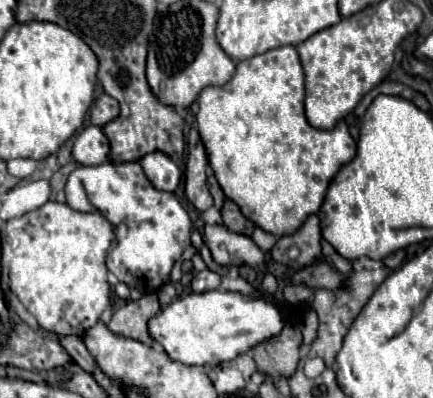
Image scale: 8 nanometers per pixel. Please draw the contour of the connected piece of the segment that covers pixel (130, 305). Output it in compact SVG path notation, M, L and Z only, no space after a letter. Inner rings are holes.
M144 295L142 299L128 301L124 307L116 309L108 323L108 329L122 337L130 337L144 345L152 345L154 341L148 333L148 321L158 311L160 311L160 305L156 295Z

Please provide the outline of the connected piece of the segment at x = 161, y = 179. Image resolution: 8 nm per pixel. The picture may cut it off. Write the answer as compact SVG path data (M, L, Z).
M160 151L148 153L148 157L140 159L140 165L142 165L148 181L152 181L152 185L156 185L156 189L174 191L178 187L180 169L166 153L160 153Z

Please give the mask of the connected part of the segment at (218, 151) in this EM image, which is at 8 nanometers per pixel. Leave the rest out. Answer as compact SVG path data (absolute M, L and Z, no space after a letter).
M284 45L284 47L276 47L276 49L270 49L262 55L254 55L250 59L244 59L236 65L236 73L234 77L222 85L222 87L206 87L202 89L202 93L198 95L198 105L200 105L200 111L196 113L196 123L198 123L198 131L200 131L200 137L202 137L202 143L206 147L206 153L208 153L208 161L210 161L210 167L214 169L214 175L222 187L222 191L226 193L228 199L232 199L240 209L242 213L254 221L258 227L262 227L264 231L276 235L276 237L282 237L284 233L294 233L304 221L308 215L312 213L318 213L322 201L324 201L324 195L326 195L326 189L330 185L330 181L334 179L334 175L338 173L338 169L342 165L346 165L348 161L352 161L352 157L356 155L356 143L348 131L348 125L344 121L340 121L334 129L330 131L320 131L320 129L314 129L308 121L306 121L306 115L304 110L305 99L305 80L304 71L302 71L302 65L300 65L300 59L298 59L298 51L296 47L292 45Z

